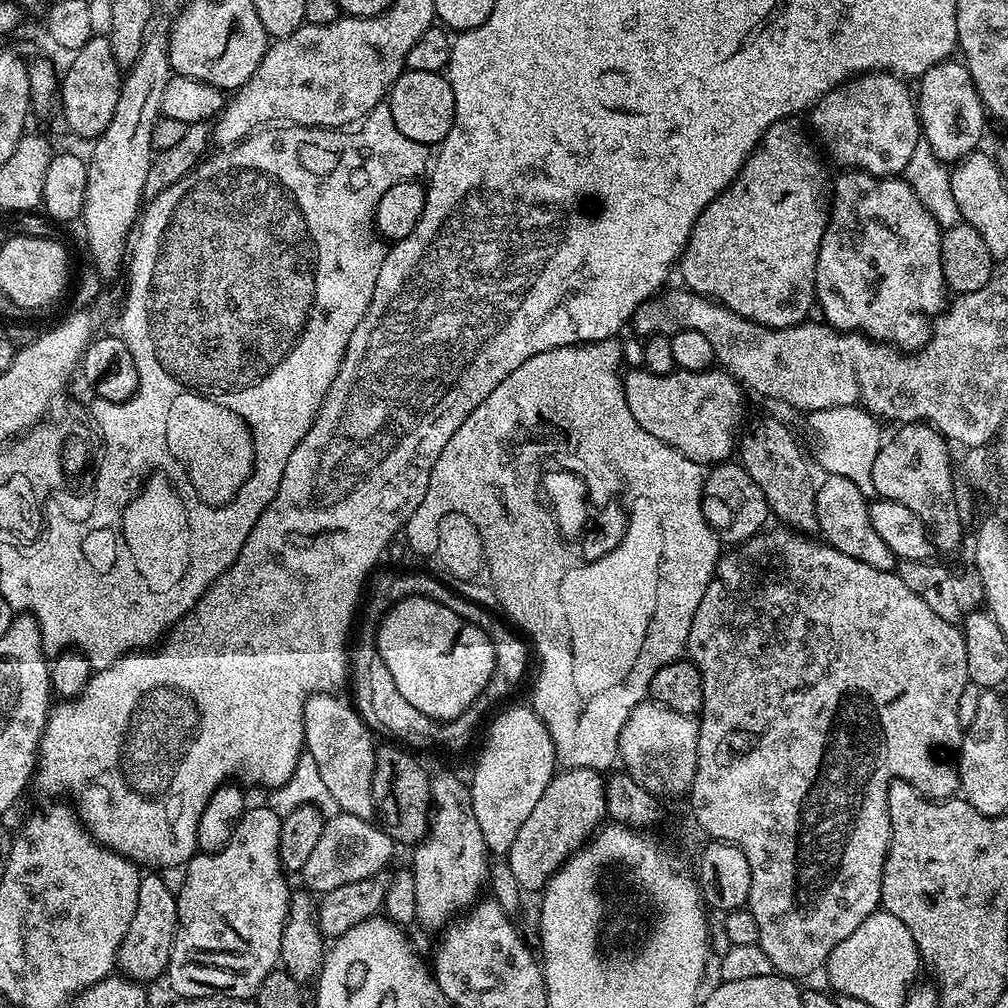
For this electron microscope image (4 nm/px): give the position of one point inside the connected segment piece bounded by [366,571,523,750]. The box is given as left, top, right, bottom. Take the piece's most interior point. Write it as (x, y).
(388, 588)

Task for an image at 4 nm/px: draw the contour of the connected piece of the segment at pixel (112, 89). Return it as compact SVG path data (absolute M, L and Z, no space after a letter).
M94 34L71 57L68 64L68 73L63 73L58 84L58 104L64 107L64 120L68 128L76 136L81 136L87 142L95 141L110 126L110 118L114 118L114 106L118 106L118 94L122 83L122 70L114 58L114 50L110 46L107 35Z

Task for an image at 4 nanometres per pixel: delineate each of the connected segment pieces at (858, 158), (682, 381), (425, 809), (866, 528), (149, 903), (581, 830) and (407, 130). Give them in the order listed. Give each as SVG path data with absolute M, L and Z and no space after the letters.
M891 70L866 72L863 76L853 76L839 88L830 90L817 100L810 109L812 115L811 131L816 131L815 139L828 147L828 152L844 164L845 169L868 172L871 176L899 177L905 171L907 163L914 156L915 148L922 143L920 113L914 92L907 88L905 81Z
M637 366L633 372L625 371L622 379L626 406L630 406L630 414L634 414L634 422L638 422L638 426L642 426L646 434L654 434L654 438L666 442L674 450L678 450L683 456L702 466L715 466L727 461L731 457L728 456L731 452L733 455L738 444L738 437L742 432L742 425L745 423L745 389L735 376L723 370L705 370L703 372L673 370L666 374L654 374Z
M381 743L376 749L376 765L372 775L372 797L376 803L376 816L383 830L397 845L415 846L427 836L432 815L430 772L411 756L411 751L389 743Z
M825 475L816 489L816 517L820 523L818 532L827 543L837 548L850 558L858 558L858 562L866 562L866 566L874 566L874 570L893 571L898 557L892 553L890 546L882 542L877 531L870 522L868 506L869 497L850 478Z
M141 875L138 908L134 910L134 918L130 918L130 930L126 930L126 938L122 938L122 946L116 955L119 971L132 981L147 982L155 976L163 977L172 953L172 938L176 934L176 897L160 876L163 875Z
M566 768L555 773L549 785L546 786L542 798L538 799L534 810L518 830L517 837L514 838L506 855L510 871L517 878L517 886L525 893L539 893L549 878L572 857L572 853L583 848L592 839L597 829L605 823L608 806L604 782L605 777L592 768Z
M405 70L393 82L386 103L394 118L394 126L398 126L406 138L414 138L414 142L439 146L446 134L450 134L454 122L454 90L447 75L430 70Z

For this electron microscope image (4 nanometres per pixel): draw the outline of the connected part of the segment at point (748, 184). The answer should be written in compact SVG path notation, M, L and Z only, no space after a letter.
M795 115L785 116L783 120L779 120L778 122L774 122L772 125L768 127L766 130L766 134L760 140L760 144L749 154L748 160L742 166L742 170L737 174L736 181L734 181L726 191L720 196L716 197L715 200L710 202L710 206L706 206L706 210L702 210L702 214L698 219L694 222L694 226L692 227L692 233L690 234L690 238L688 239L688 245L684 248L683 252L680 253L680 258L678 261L678 276L680 272L680 276L682 279L683 287L700 293L702 296L711 296L712 299L720 301L721 304L725 304L730 310L734 310L738 314L742 314L742 318L746 318L747 320L753 320L754 322L758 322L759 324L764 324L767 328L789 328L790 326L794 326L795 324L803 324L805 321L809 319L808 311L811 308L814 308L814 301L816 299L816 263L818 262L818 250L820 249L820 243L822 242L822 234L826 230L826 226L828 225L828 217L830 215L830 176L828 180L828 172L826 169L820 165L820 160L816 157L816 152L812 149L813 141L810 139L809 133L806 131L804 133L804 128L799 124L797 117Z

